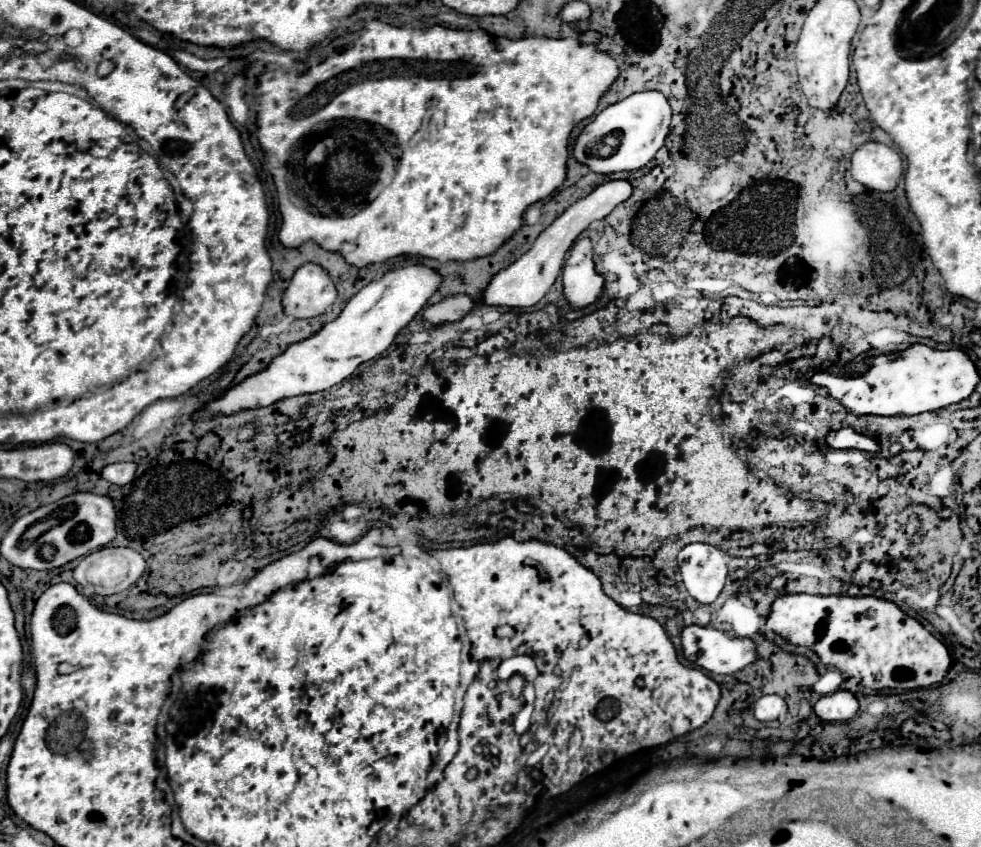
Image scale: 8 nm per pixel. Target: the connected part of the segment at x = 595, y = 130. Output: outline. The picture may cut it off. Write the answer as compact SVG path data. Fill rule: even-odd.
M658 90L636 92L616 104L604 108L578 136L574 144L574 158L590 166L598 174L610 174L620 170L644 168L656 152L662 148L672 120L672 108L666 96Z

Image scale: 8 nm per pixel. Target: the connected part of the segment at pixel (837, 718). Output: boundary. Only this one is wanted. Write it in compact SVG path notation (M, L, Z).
M846 690L834 692L834 696L822 696L814 704L814 712L824 722L846 722L856 716L858 700Z

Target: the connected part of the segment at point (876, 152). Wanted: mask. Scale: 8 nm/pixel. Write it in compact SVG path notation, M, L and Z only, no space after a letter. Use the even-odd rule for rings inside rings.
M864 142L852 154L852 176L870 190L890 192L902 176L902 160L886 144Z

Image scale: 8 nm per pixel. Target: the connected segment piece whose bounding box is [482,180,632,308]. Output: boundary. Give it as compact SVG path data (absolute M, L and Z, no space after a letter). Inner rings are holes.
M608 180L608 182L596 186L588 196L574 202L562 216L558 216L538 236L534 246L524 256L520 256L514 264L500 270L492 278L492 282L488 284L488 288L482 294L484 304L508 306L508 308L528 308L528 306L534 306L536 302L540 302L544 298L544 294L550 290L550 286L554 284L554 280L558 278L562 264L564 264L564 256L570 250L570 246L574 244L574 240L580 236L580 232L586 230L592 222L608 216L618 204L626 202L630 196L632 196L632 184L628 180Z

